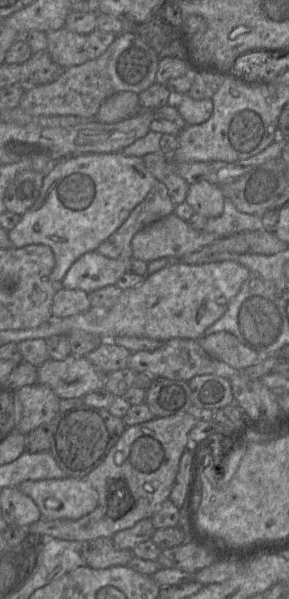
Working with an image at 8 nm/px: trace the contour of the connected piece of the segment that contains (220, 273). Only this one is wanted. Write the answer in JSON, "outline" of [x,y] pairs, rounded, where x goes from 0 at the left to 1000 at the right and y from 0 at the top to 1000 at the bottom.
{"outline":[[[599,436],[554,452],[509,457],[488,474],[429,484],[374,519],[301,521],[201,533],[211,559],[256,553],[332,559],[356,568],[471,561],[574,571],[599,564],[689,568],[782,523],[799,501],[862,462],[862,451],[813,436],[654,442]]]}

